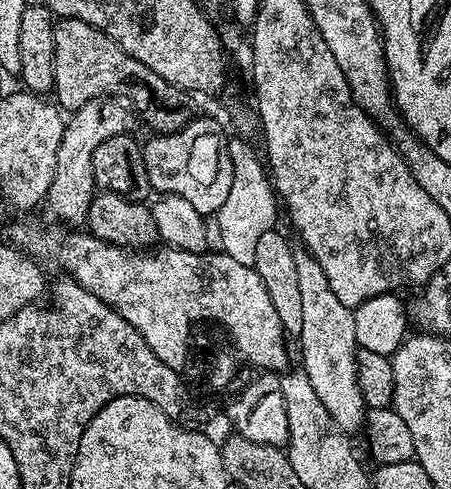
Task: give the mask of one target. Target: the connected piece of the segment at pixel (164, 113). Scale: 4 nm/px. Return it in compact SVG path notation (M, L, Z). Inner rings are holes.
M61 19L55 26L55 81L52 94L66 112L77 111L84 103L98 97L109 97L112 91L122 91L134 99L132 110L145 118L153 133L168 133L185 126L190 118L190 96L162 81L147 65L131 57L123 48L111 41L87 21ZM153 91L157 96L153 96Z

